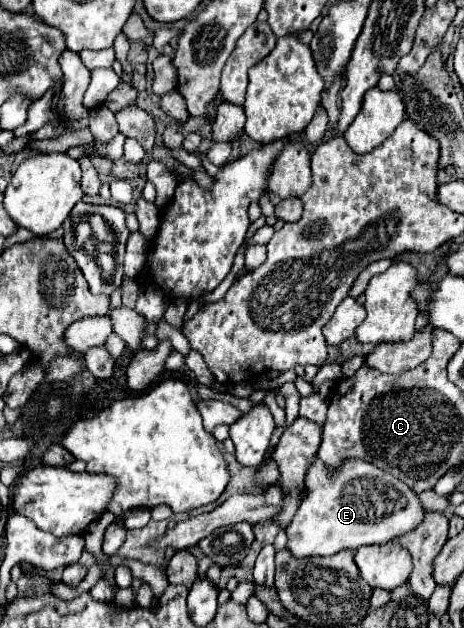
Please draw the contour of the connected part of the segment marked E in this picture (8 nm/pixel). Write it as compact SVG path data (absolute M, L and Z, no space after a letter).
M315 457L311 467L305 473L305 487L307 497L300 504L295 516L285 533L289 537L287 549L299 557L313 557L313 555L333 555L341 549L357 551L363 545L377 545L391 541L411 529L415 529L423 521L423 507L417 501L417 495L413 491L407 491L399 479L393 475L387 475L379 467L371 467L369 463L363 463L361 459L345 461L339 473L329 473L323 463Z

